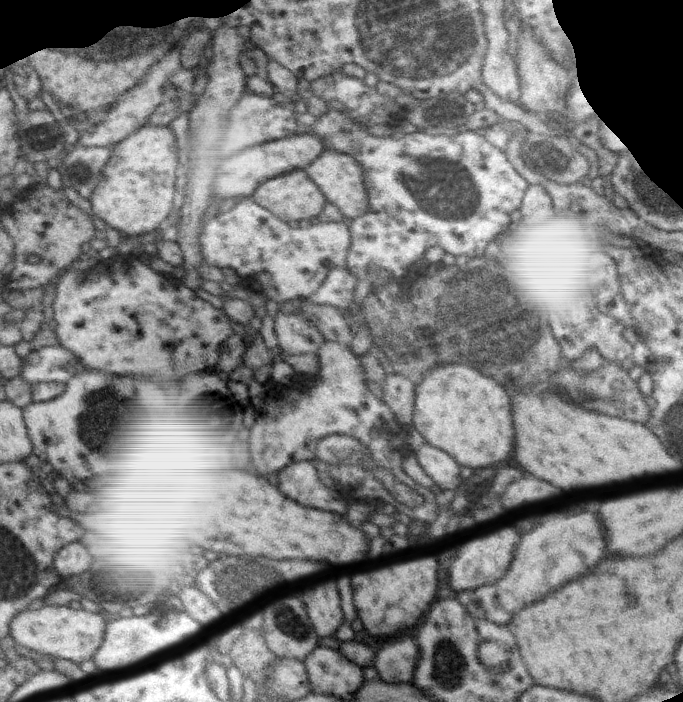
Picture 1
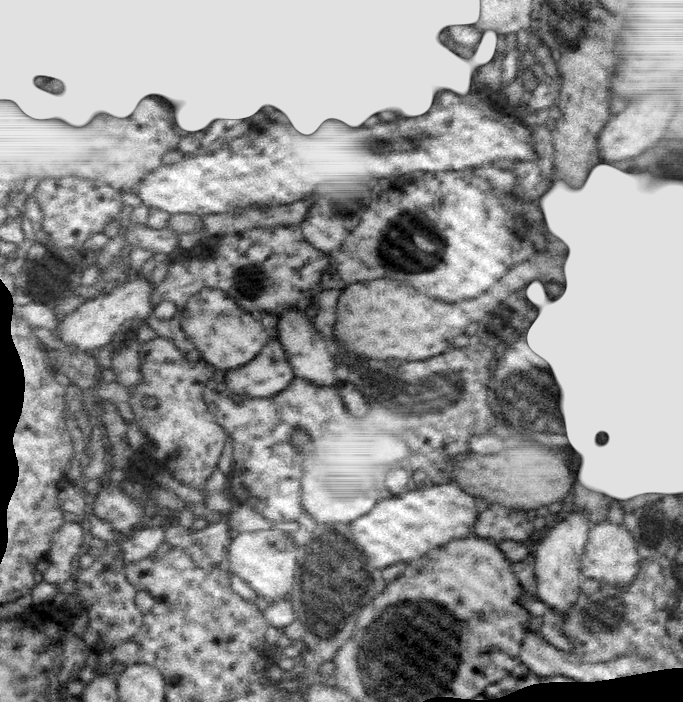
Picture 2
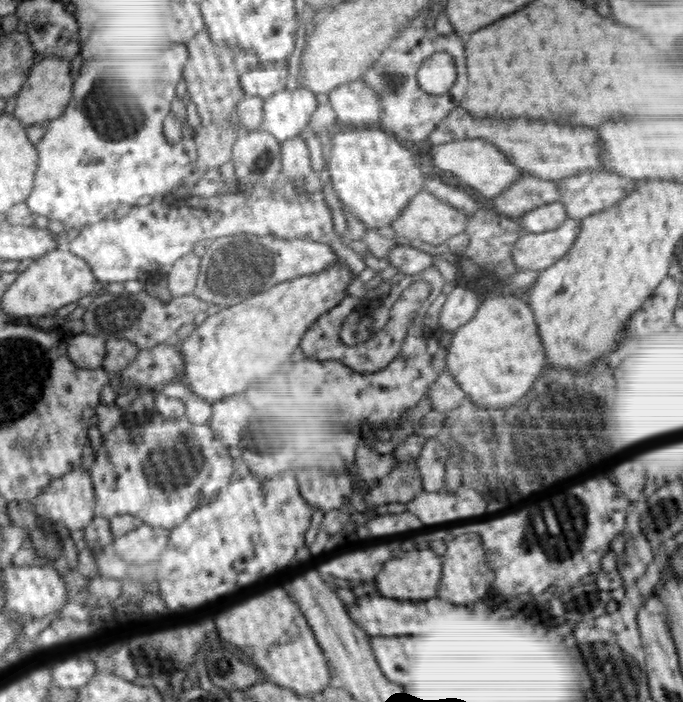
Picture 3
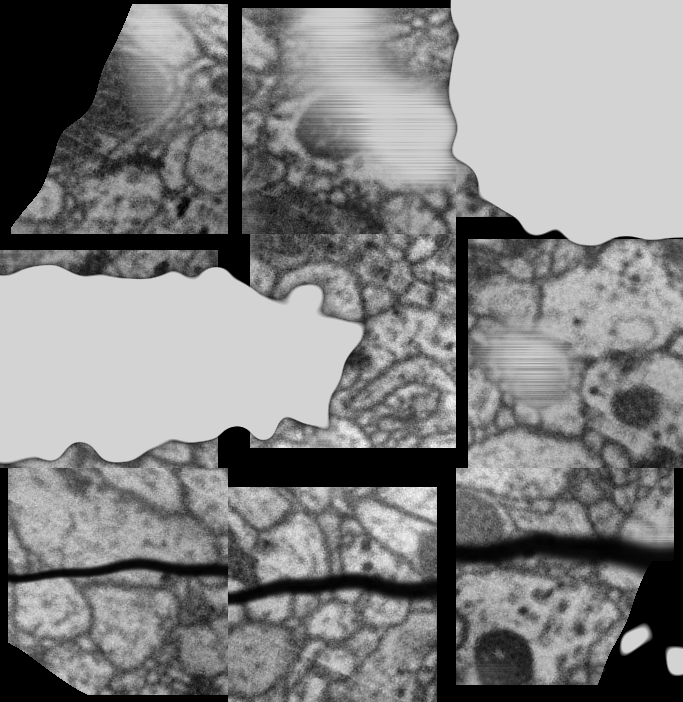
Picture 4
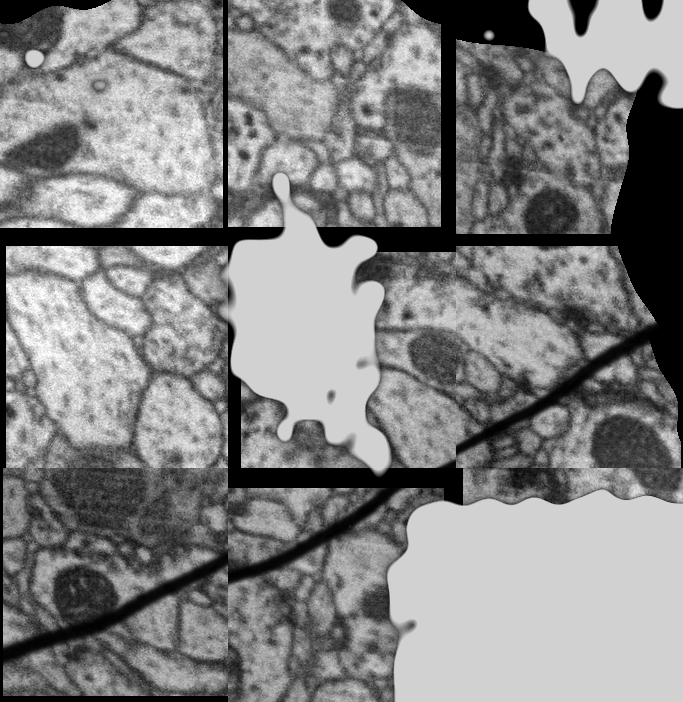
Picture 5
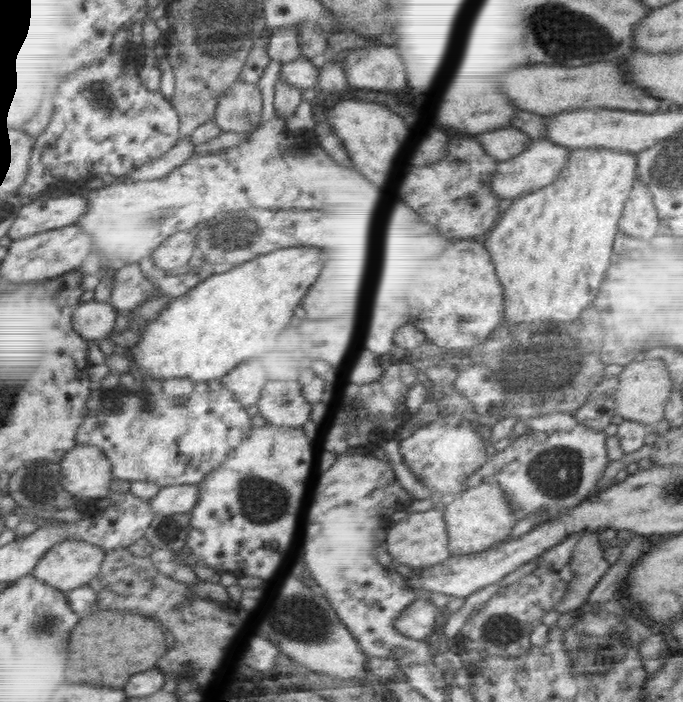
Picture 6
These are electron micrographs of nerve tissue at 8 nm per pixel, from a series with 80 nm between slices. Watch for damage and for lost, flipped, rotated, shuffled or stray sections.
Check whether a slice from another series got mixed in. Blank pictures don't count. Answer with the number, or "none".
2

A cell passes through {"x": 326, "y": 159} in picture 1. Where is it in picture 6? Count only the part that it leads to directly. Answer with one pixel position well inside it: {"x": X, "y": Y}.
{"x": 480, "y": 516}

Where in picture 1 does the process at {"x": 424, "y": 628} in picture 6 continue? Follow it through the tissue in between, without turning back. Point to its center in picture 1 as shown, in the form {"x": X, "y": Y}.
{"x": 255, "y": 119}

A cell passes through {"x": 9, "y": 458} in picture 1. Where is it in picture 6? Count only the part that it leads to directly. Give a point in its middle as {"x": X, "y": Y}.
{"x": 84, "y": 472}

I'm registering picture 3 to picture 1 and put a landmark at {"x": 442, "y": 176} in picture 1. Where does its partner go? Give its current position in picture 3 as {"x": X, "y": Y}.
{"x": 556, "y": 543}

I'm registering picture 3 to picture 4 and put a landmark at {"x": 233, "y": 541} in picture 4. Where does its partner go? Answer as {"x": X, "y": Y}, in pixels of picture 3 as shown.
{"x": 442, "y": 171}

